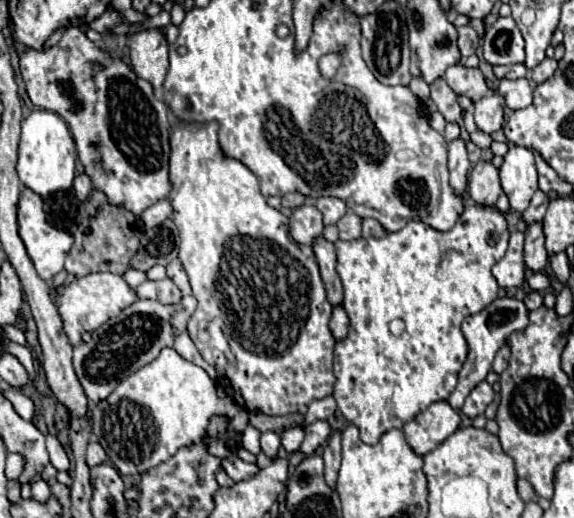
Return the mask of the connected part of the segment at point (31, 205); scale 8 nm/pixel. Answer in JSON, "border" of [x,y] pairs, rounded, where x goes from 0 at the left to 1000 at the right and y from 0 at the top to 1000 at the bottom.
{"border":[[[40,361],[37,384],[30,392],[30,431],[33,431],[33,458],[40,461],[47,488],[68,527],[71,539],[85,542],[92,539],[113,512],[117,488],[127,477],[127,454],[113,442],[103,442],[92,432],[82,431],[78,407],[75,407],[75,380],[61,369],[51,369],[51,361]]]}

